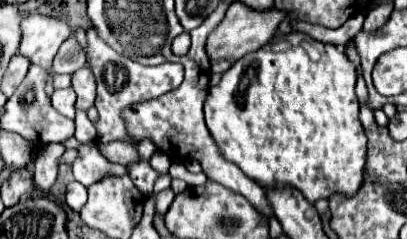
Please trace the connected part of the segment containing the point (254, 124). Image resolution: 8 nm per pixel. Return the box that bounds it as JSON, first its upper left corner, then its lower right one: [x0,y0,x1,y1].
[204,32,366,202]

